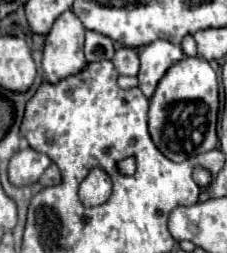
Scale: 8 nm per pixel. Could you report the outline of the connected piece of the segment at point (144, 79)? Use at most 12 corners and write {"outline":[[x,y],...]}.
{"outline":[[170,41],[140,51],[138,87],[150,99],[172,63],[186,55]]}

